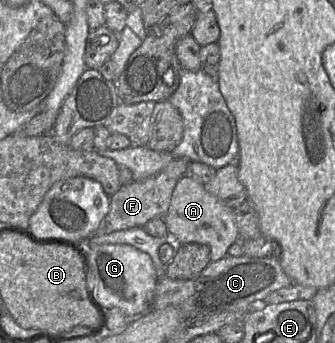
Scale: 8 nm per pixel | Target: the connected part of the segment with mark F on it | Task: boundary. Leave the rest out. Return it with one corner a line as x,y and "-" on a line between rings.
174,158
156,175
122,185
115,194
110,196
110,210
90,236
102,236
132,227
143,227
154,218
163,218
168,212
173,190
177,182
186,174
190,162
189,158

